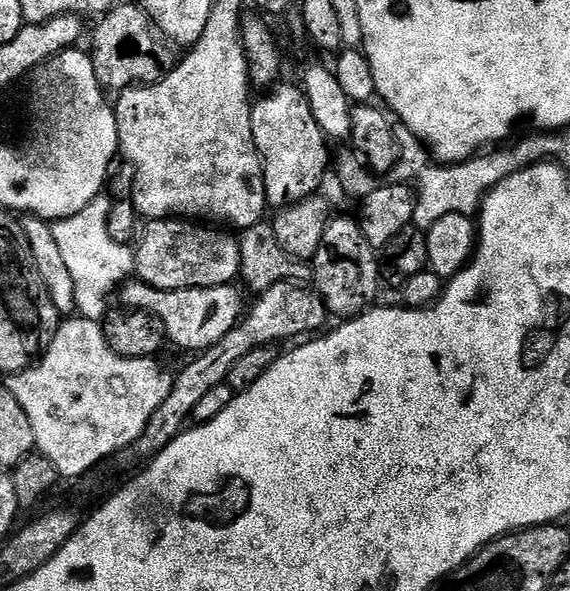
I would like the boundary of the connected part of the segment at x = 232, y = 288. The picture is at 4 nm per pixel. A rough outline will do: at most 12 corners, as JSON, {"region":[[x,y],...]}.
{"region":[[127,280],[127,310],[148,313],[182,350],[215,346],[244,314],[237,285],[157,290]]}

